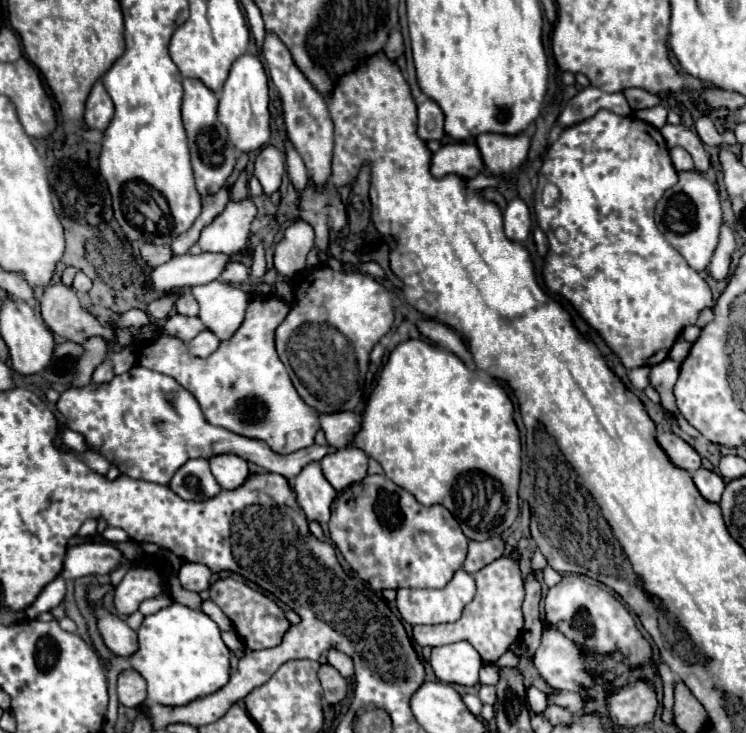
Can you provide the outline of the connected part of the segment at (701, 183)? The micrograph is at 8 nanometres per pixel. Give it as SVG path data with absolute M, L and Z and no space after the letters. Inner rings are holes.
M690 170L680 172L678 176L678 184L666 190L664 198L656 204L656 224L664 238L684 256L688 266L696 272L702 272L710 264L710 258L718 244L722 224L721 200L716 186L710 184L704 174Z

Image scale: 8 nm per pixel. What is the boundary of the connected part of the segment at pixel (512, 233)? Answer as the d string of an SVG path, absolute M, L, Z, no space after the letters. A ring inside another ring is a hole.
M522 198L510 200L504 210L504 232L510 240L524 242L530 232L530 210Z

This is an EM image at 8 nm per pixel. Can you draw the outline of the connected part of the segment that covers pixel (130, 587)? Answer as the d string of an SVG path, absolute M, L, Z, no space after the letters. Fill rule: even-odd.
M132 566L120 586L116 588L114 604L120 614L132 614L138 610L138 606L148 600L162 594L162 576L156 566Z

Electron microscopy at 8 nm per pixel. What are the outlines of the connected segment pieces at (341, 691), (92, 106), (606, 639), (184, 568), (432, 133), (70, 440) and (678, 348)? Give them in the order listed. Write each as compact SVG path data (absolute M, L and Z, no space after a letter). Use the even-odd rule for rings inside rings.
M322 664L318 676L320 676L322 688L324 688L324 700L328 704L336 704L336 702L344 700L344 696L348 692L348 680L344 676L340 676L340 672L336 672L336 668L332 668L330 664Z
M96 82L88 96L88 102L86 102L86 114L84 114L86 124L96 130L106 130L112 116L114 116L112 98L108 96L102 82Z
M564 574L560 584L552 586L546 594L546 622L558 628L564 636L574 640L586 652L600 652L610 654L620 650L626 656L628 666L646 666L652 658L650 644L642 638L636 628L634 618L630 612L604 588L596 584L588 584L576 574Z
M182 564L180 572L178 572L178 580L180 580L182 588L186 588L190 592L208 590L210 576L212 576L212 572L204 564Z
M434 100L418 104L418 136L422 140L442 140L444 112Z
M64 428L64 430L62 430L62 440L64 440L64 444L66 444L68 448L72 448L72 450L76 450L76 452L88 450L86 444L84 444L84 438L82 438L78 432L72 432L70 428Z
M678 338L676 340L676 344L672 346L672 350L670 350L670 358L674 360L674 362L682 362L686 356L688 356L688 352L690 352L690 342L688 340L684 340L684 338Z

